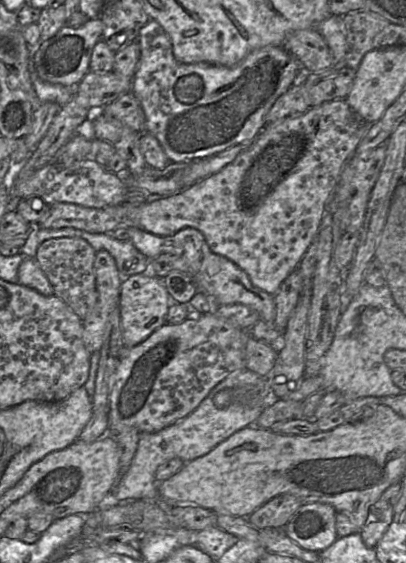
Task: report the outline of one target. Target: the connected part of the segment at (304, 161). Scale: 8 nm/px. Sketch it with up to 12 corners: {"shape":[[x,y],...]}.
{"shape":[[346,99],[266,124],[173,195],[53,203],[32,227],[186,227],[274,295],[370,125]]}

